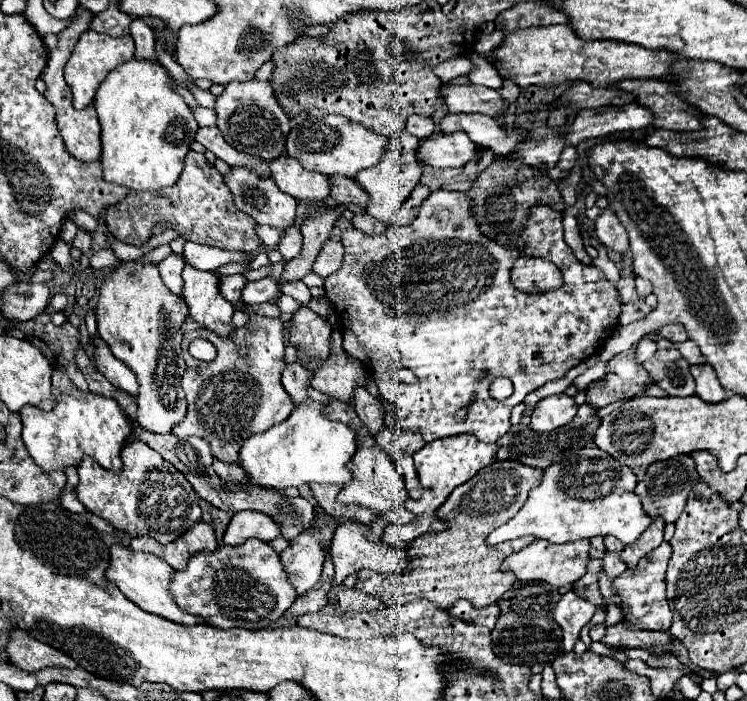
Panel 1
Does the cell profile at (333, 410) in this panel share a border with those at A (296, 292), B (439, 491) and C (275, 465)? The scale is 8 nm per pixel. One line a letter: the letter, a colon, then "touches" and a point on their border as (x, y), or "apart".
A: apart
B: touches (408, 511)
C: touches (355, 439)

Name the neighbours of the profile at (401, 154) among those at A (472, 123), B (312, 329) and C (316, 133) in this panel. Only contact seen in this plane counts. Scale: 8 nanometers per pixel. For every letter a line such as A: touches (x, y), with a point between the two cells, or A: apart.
A: apart
B: apart
C: touches (377, 161)

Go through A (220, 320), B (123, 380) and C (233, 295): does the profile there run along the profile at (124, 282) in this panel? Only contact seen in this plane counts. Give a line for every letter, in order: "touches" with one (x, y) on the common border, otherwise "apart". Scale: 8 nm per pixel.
A: touches (185, 306)
B: touches (120, 361)
C: apart

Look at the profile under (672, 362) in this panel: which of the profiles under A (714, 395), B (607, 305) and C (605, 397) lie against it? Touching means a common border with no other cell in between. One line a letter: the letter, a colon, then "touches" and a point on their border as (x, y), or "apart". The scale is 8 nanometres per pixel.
A: touches (693, 378)
B: apart
C: touches (647, 372)

